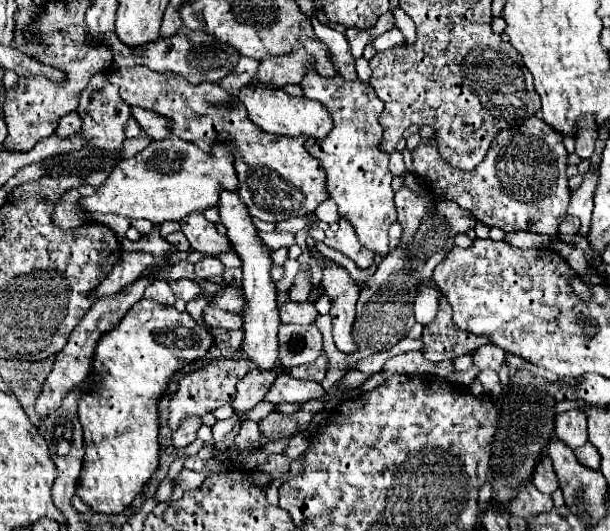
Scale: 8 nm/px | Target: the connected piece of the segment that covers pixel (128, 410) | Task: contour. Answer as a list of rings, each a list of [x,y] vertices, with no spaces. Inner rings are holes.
[[[139,299],[115,329],[107,331],[95,347],[91,373],[87,377],[89,389],[79,393],[79,421],[83,425],[85,459],[77,483],[77,495],[97,513],[121,513],[131,505],[141,487],[149,481],[159,465],[159,425],[157,425],[157,399],[167,387],[171,375],[187,361],[203,359],[211,347],[213,337],[199,327],[189,313],[179,313],[175,307],[165,307],[153,299]]]

